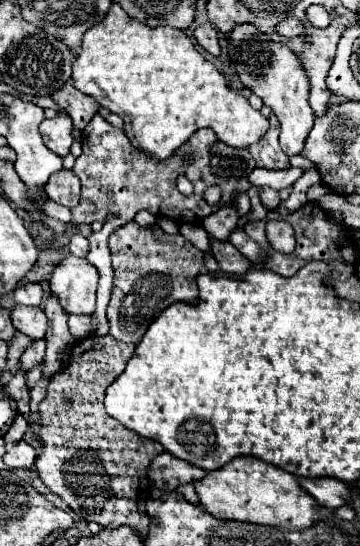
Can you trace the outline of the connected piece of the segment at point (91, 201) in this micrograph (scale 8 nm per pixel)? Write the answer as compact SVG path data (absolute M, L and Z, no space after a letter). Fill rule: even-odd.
M94 115L88 123L86 131L82 131L82 154L76 158L74 173L81 181L80 203L72 209L72 223L92 223L102 221L103 227L98 232L93 232L90 241L90 251L86 259L100 271L100 283L96 293L96 311L92 315L92 333L106 335L108 333L108 321L106 321L106 309L112 295L112 269L111 253L108 247L110 235L134 219L134 215L142 209L154 213L154 215L166 215L176 221L184 223L200 223L204 217L214 213L218 205L208 205L204 199L204 191L212 185L218 185L222 189L222 201L230 203L234 191L248 191L250 183L246 177L242 179L222 179L210 171L210 147L218 141L212 129L200 129L192 139L180 147L170 159L156 161L148 157L146 153L138 151L136 147L130 147L126 143L126 135L122 129L112 127L102 115ZM186 175L190 183L194 185L194 193L190 197L178 193L176 189L176 177Z

